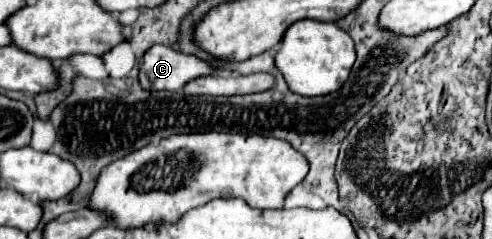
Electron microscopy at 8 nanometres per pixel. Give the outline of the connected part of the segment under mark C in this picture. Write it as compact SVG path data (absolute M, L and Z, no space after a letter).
M152 46L140 66L140 84L148 90L182 90L190 80L218 74L206 60L170 46Z

